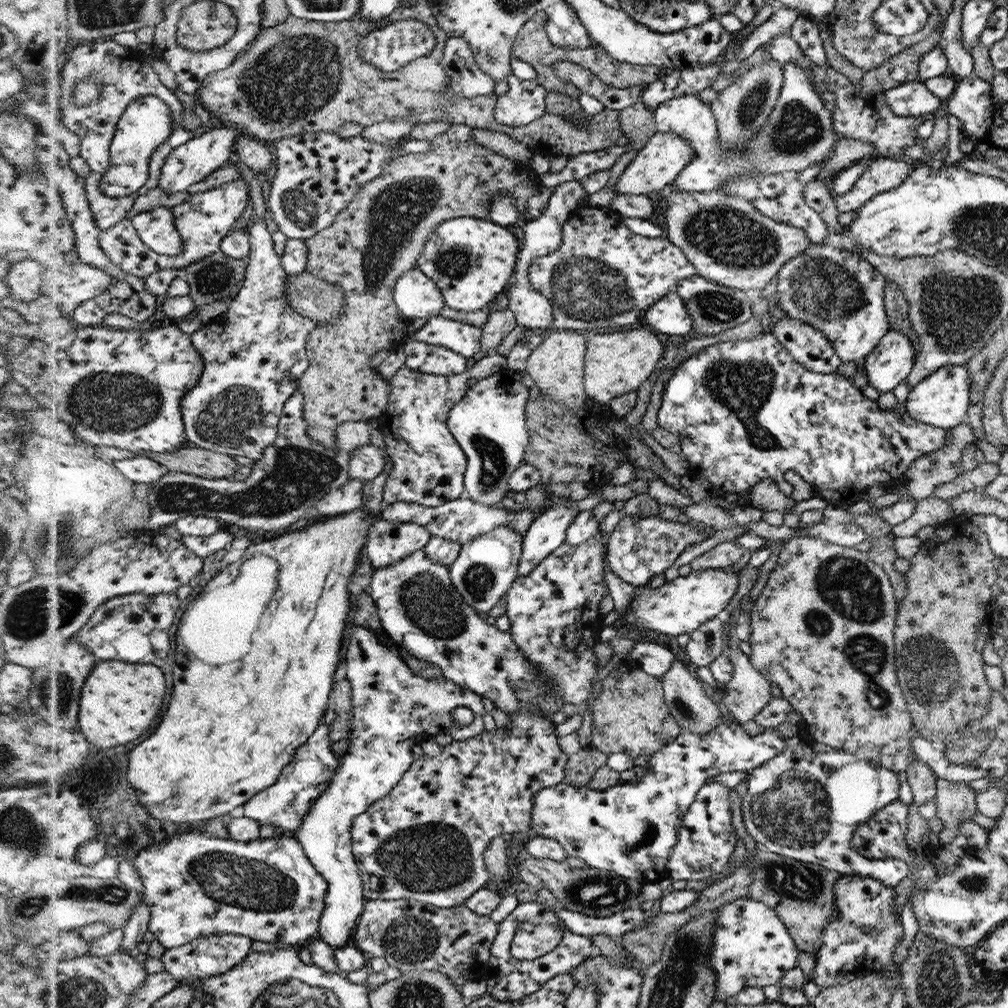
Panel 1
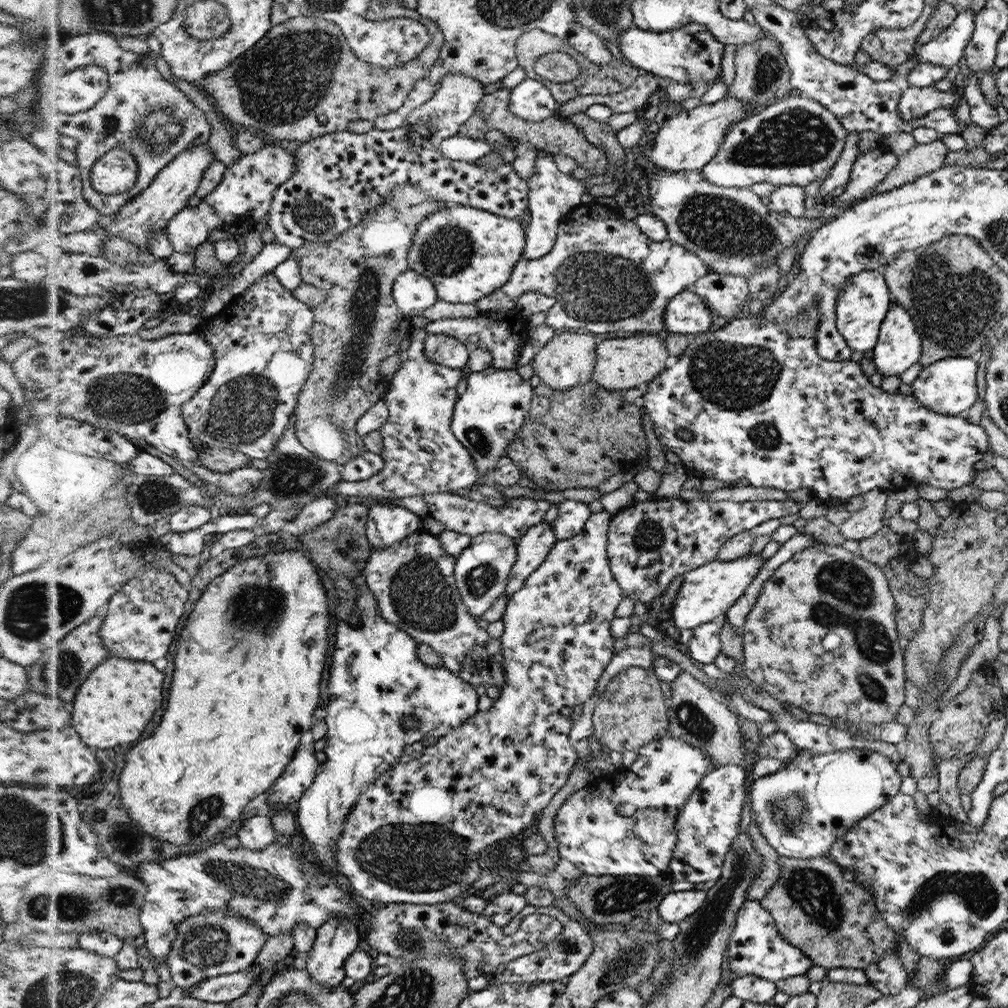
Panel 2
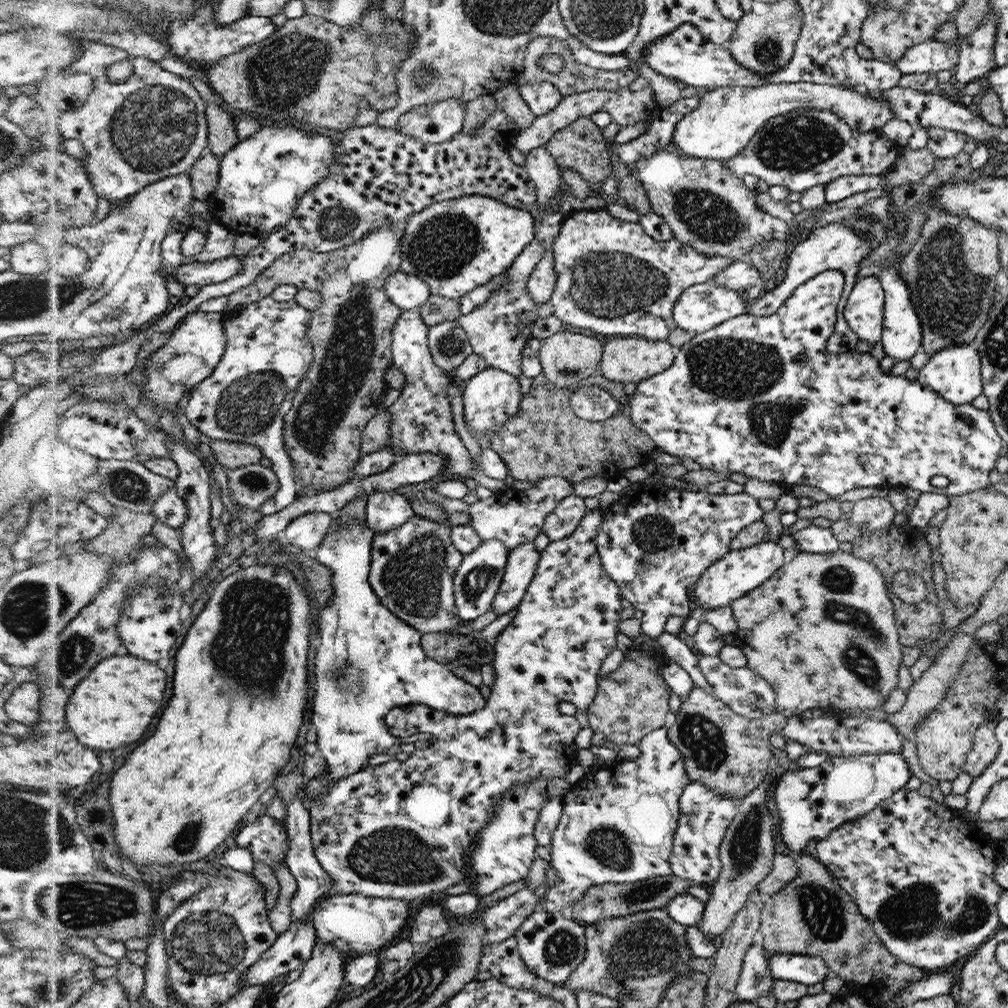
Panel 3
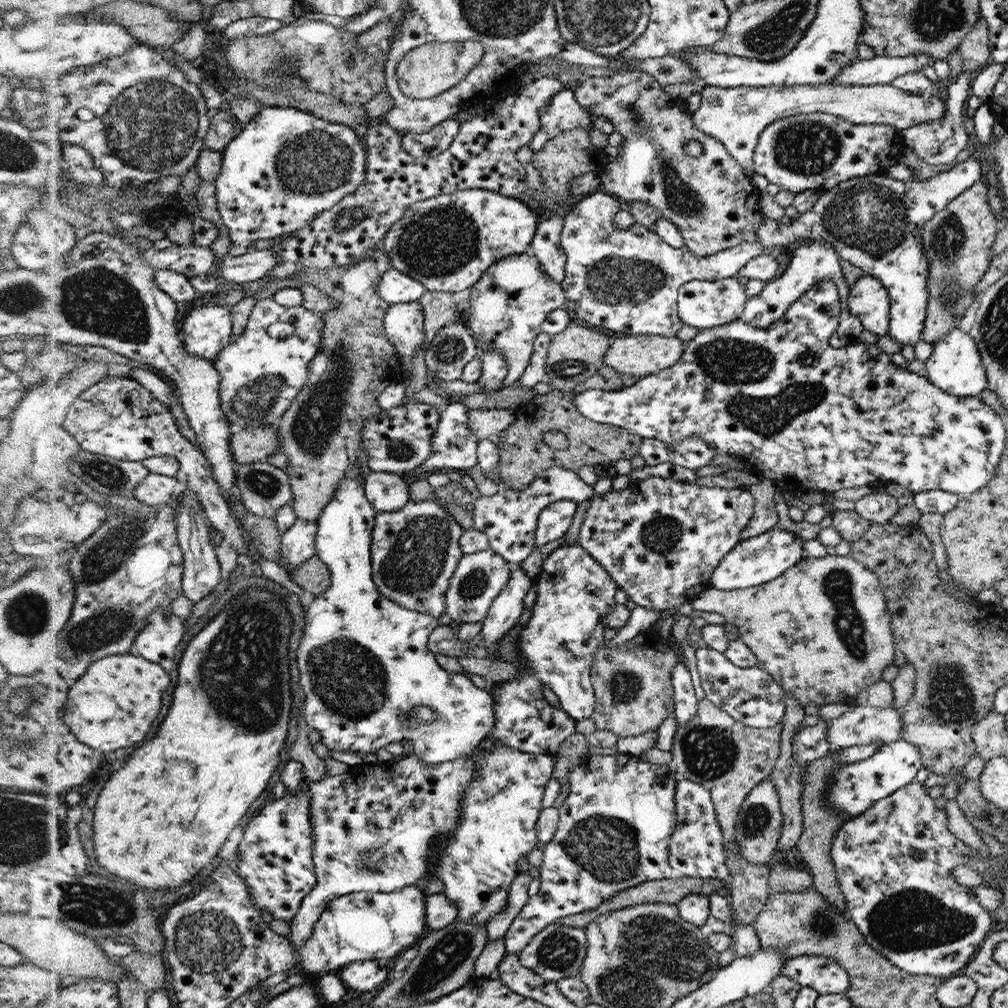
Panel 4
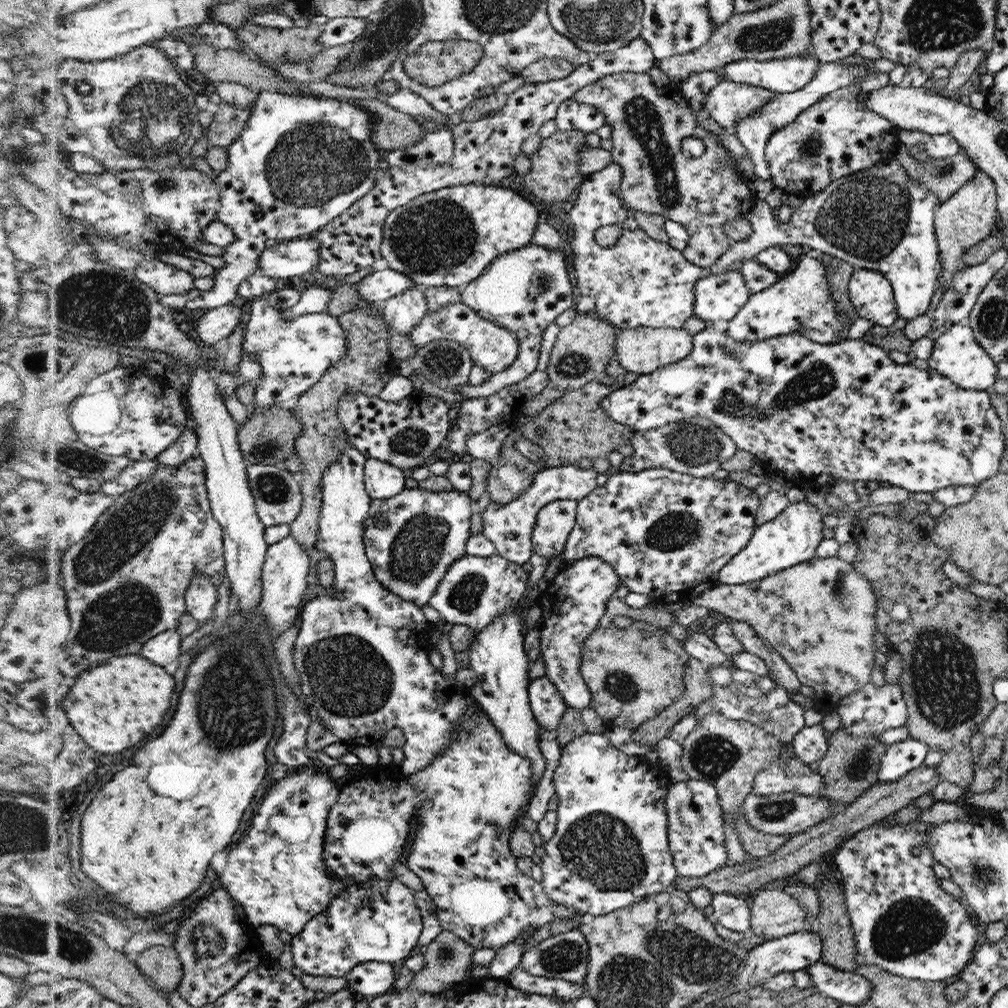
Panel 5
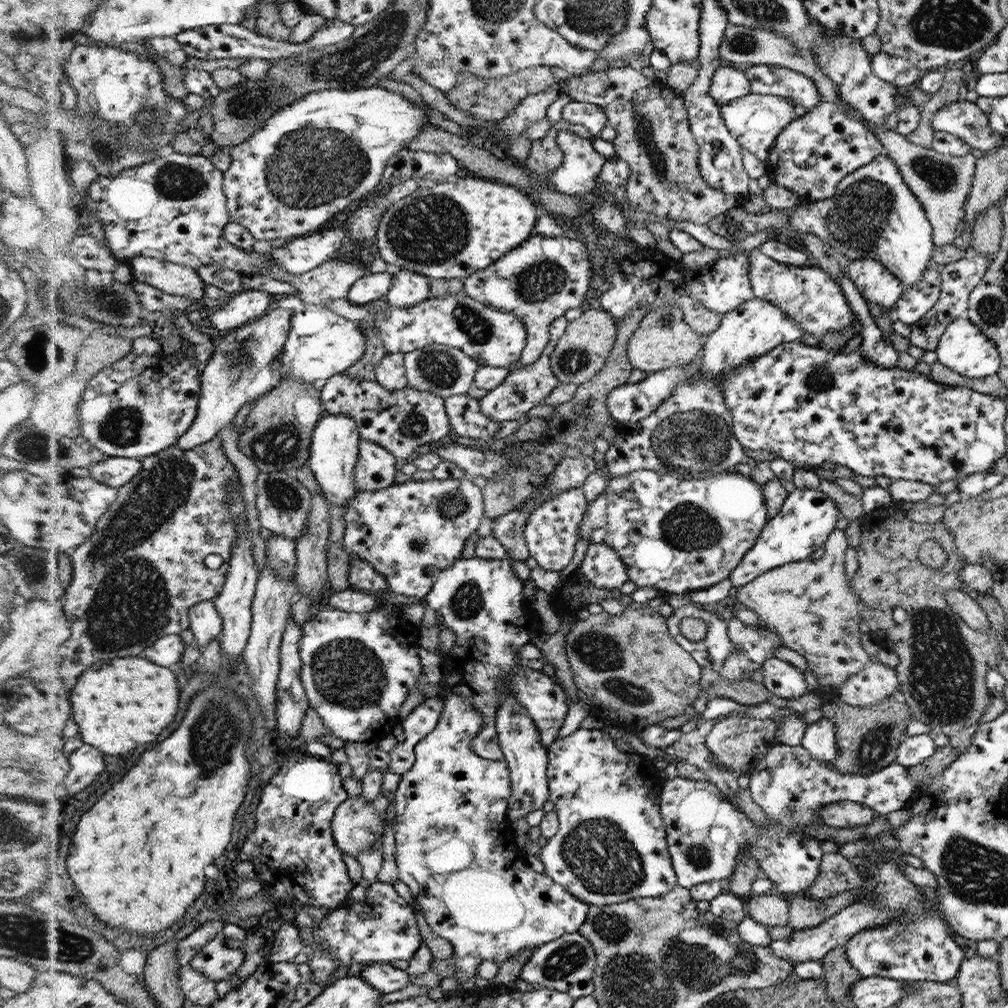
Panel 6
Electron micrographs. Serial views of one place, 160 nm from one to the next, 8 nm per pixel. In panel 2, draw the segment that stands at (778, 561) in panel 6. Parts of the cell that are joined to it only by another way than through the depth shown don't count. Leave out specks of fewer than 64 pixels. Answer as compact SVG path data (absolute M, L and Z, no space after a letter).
M749 553L747 556L727 560L726 562L723 560L710 561L690 572L684 573L684 581L678 590L676 599L669 608L668 619L670 622L674 622L674 626L678 626L678 629L681 630L696 629L697 626L704 625L708 621L718 621L720 618L723 618L727 610L744 594L748 585L755 580L755 576L759 573L759 570L762 569L765 560L761 554L750 555Z

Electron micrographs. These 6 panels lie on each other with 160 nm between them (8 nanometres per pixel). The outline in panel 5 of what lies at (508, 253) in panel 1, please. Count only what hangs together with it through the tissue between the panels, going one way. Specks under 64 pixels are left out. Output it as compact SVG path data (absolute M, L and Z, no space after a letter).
M478 183L452 186L450 188L444 188L435 192L420 195L419 197L416 197L415 200L407 202L406 205L394 209L385 221L385 228L383 229L382 256L388 261L390 269L408 275L408 278L411 278L418 286L422 286L423 288L430 286L461 288L468 285L470 282L475 281L484 272L487 265L490 265L496 257L510 253L514 249L520 249L523 248L523 246L530 245L534 241L532 235L534 234L534 230L536 230L536 224L538 224L538 209L514 189L502 186L488 186L487 184Z

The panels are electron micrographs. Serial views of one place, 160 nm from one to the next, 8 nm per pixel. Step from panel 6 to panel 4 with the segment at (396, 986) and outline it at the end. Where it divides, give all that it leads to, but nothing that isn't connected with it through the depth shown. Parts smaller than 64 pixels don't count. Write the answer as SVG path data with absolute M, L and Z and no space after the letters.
M386 957L354 962L341 970L339 978L348 988L358 992L370 992L387 980L392 964Z

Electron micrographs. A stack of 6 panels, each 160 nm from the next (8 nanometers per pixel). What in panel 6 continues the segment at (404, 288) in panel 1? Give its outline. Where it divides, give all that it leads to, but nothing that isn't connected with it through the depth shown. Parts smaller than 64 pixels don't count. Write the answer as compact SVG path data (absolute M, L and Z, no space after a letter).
M389 268L385 272L370 273L360 277L347 295L347 300L354 305L363 305L382 296L387 296L393 285L394 269Z

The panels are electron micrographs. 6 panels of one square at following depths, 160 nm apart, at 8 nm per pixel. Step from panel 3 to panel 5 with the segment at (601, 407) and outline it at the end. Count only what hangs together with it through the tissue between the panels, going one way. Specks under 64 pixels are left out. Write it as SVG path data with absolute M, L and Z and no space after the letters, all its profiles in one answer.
M708 325L706 329L694 335L694 349L683 361L664 366L648 375L640 376L632 384L628 384L612 394L608 394L599 406L610 419L629 427L634 431L654 431L670 423L686 421L692 417L708 417L712 424L728 435L739 446L756 456L765 467L766 473L781 470L788 479L788 484L799 482L803 477L815 477L817 481L836 485L836 483L854 484L857 481L887 482L910 493L934 493L935 491L956 487L976 487L990 476L996 476L1000 468L1000 458L1004 454L1005 438L1002 434L1002 422L996 410L990 404L987 391L964 390L952 383L950 379L935 372L934 369L918 369L910 364L896 364L886 352L873 343L862 338L845 339L834 344L824 344L809 339L796 331L794 334L783 334L756 342L740 342L733 339L726 331L718 331Z

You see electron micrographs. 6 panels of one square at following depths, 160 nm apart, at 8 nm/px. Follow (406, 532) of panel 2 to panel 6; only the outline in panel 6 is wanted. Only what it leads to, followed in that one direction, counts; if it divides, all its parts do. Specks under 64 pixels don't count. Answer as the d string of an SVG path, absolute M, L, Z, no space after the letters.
M361 440L359 462L355 469L356 488L360 492L374 492L392 487L396 476L396 461L394 455L377 442Z

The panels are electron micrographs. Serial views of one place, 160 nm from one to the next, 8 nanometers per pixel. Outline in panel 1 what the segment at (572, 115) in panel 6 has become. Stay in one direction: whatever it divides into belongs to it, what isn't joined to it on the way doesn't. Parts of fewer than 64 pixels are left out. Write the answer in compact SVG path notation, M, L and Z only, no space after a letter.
M509 74L505 78L509 90L498 97L495 106L495 119L509 127L519 127L530 124L540 118L545 112L547 89L532 81L520 80Z

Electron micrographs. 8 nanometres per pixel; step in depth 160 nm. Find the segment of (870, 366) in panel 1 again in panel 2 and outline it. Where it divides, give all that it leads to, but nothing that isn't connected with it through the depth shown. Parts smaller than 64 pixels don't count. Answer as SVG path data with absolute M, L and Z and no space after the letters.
M892 300L879 332L878 344L872 350L876 371L883 379L906 372L923 357L922 344L914 319Z

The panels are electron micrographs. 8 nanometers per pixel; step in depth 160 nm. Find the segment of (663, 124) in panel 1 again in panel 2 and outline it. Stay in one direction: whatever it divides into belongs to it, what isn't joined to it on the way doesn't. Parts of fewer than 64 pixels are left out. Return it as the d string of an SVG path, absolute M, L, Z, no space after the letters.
M790 93L778 97L760 113L748 116L729 128L725 134L716 158L704 165L701 173L712 184L717 186L749 188L758 183L770 183L775 187L796 185L805 187L810 182L823 181L830 169L839 160L844 148L848 132L839 121L834 111L828 110L823 103L813 98Z

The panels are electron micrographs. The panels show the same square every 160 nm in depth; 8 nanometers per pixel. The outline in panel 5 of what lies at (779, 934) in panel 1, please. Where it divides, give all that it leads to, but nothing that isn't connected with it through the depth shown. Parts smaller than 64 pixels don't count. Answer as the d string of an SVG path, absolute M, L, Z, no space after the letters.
M822 960L806 970L820 994L833 998L842 1004L859 1007L870 996L870 981L858 974L834 970L832 966L828 966Z

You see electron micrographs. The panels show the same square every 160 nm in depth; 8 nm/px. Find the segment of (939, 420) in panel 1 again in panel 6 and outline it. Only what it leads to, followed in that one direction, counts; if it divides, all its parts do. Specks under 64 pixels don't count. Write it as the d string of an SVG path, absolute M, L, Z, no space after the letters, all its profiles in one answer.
M966 315L955 318L946 327L938 341L935 354L940 364L964 377L976 379L996 375L1000 368L1000 352L996 349L995 342L992 342Z

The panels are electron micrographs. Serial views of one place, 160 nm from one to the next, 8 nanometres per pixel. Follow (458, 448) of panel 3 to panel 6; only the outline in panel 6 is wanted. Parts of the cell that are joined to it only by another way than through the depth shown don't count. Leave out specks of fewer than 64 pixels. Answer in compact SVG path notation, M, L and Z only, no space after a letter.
M394 269L393 285L387 293L387 304L407 308L421 304L430 296L430 278L411 270Z

